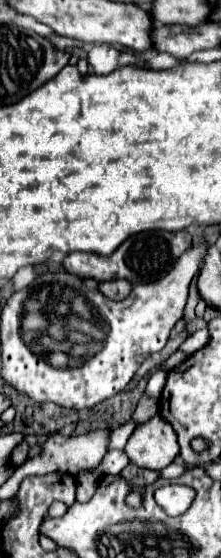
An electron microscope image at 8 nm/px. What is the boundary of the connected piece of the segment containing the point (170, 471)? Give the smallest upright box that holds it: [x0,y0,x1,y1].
[161,464,189,478]

